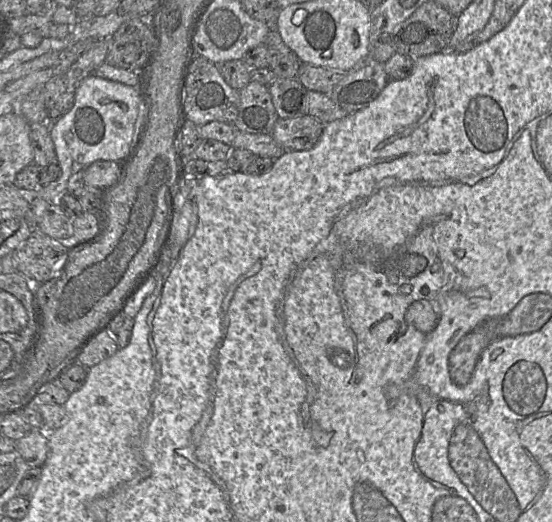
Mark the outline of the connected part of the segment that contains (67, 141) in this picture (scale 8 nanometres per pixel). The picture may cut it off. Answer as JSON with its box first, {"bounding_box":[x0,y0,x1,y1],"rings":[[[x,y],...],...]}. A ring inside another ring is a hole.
{"bounding_box":[21,74,137,204],"rings":[[[90,74],[81,80],[75,91],[72,108],[50,125],[56,159],[61,172],[52,183],[36,190],[21,189],[21,196],[30,204],[36,198],[58,203],[68,192],[70,178],[97,160],[117,161],[128,151],[137,119],[136,88]]]}

